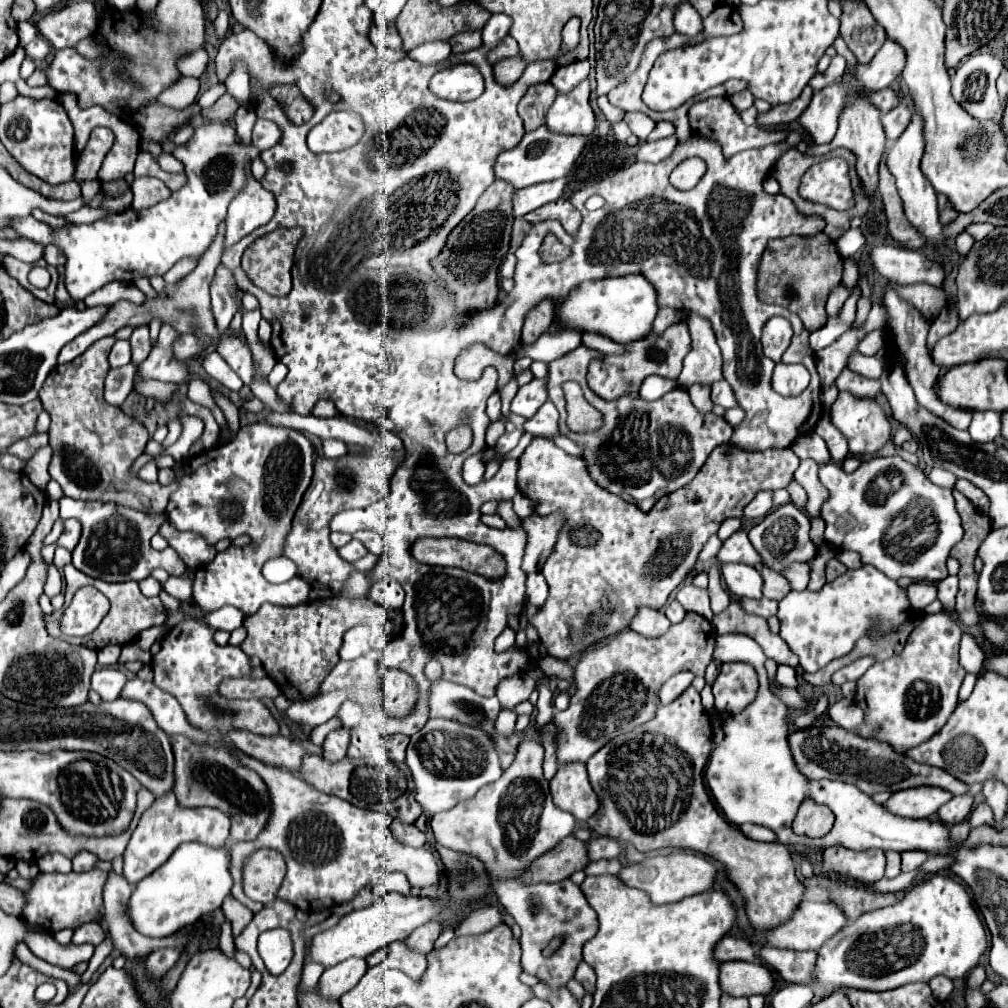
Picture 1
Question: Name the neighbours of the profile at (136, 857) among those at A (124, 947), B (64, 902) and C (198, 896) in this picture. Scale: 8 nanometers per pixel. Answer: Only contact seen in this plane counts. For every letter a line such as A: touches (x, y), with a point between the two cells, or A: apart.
A: touches (127, 879)
B: apart
C: touches (172, 854)

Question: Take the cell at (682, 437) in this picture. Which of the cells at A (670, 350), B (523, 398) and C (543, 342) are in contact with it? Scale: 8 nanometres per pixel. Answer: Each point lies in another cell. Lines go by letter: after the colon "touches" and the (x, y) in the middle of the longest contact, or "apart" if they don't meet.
A: touches (595, 391)
B: touches (546, 388)
C: touches (564, 354)

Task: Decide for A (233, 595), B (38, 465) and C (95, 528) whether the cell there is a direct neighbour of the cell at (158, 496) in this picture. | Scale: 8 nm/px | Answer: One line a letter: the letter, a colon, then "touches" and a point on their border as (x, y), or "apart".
A: touches (175, 490)
B: touches (49, 461)
C: touches (115, 502)

